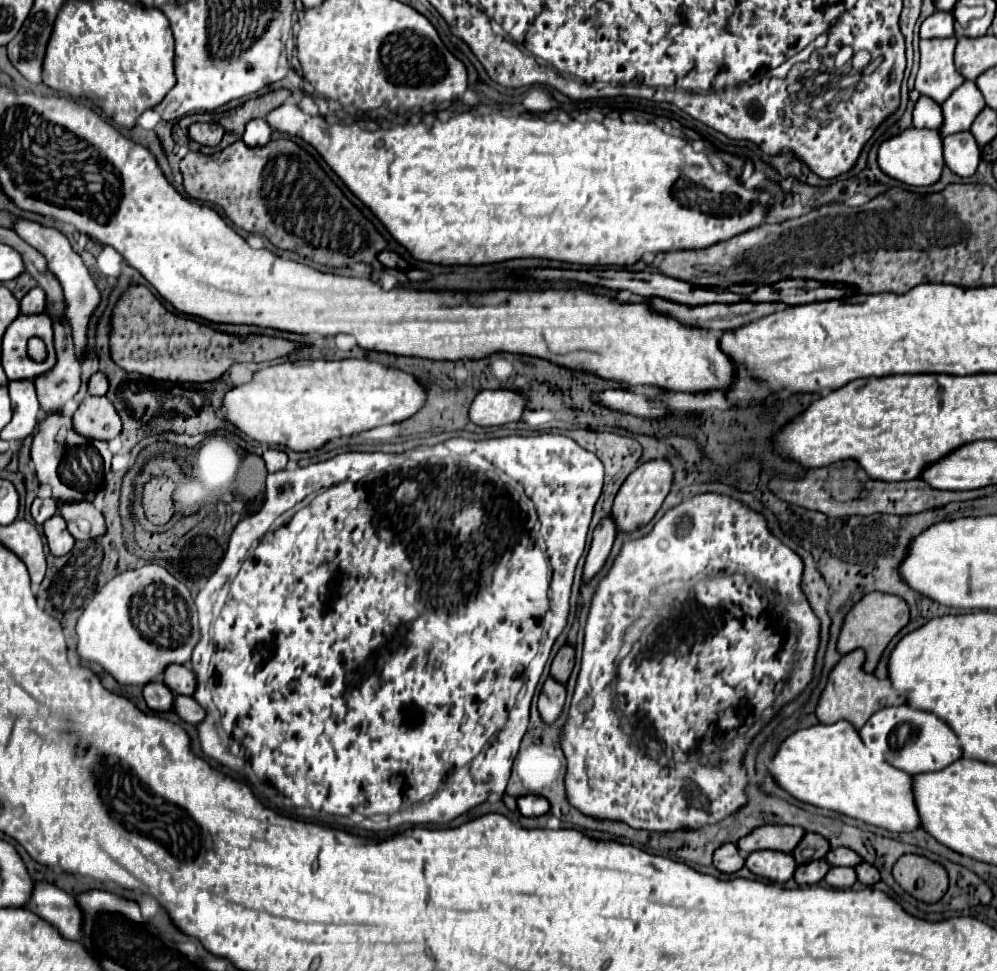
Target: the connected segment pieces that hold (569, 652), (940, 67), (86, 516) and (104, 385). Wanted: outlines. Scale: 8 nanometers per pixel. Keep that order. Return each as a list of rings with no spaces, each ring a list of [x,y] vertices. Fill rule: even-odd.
[[[569,644],[561,646],[559,652],[557,652],[555,658],[553,658],[551,676],[553,676],[557,682],[565,684],[565,682],[569,680],[569,674],[571,674],[571,670],[573,670],[573,664],[575,664],[575,650],[573,650],[573,646],[569,646]]]
[[[955,38],[921,40],[921,66],[915,80],[915,90],[929,96],[937,104],[943,104],[965,78],[953,66]]]
[[[59,502],[57,506],[75,540],[99,538],[105,534],[103,514],[93,506],[93,502]]]
[[[103,372],[93,374],[89,380],[89,394],[103,396],[103,394],[107,394],[107,390],[109,390],[109,380],[105,378],[105,374]]]

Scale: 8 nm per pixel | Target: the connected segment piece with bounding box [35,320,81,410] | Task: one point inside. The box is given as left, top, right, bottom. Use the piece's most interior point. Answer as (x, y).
(56, 387)

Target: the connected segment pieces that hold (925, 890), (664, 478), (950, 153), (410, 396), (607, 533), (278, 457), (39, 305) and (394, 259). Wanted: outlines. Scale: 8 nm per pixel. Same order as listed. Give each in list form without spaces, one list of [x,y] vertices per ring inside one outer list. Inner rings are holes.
[[[903,854],[893,866],[895,882],[923,902],[937,902],[949,888],[947,870],[917,854]]]
[[[655,458],[649,460],[645,464],[641,464],[637,470],[633,470],[633,474],[629,474],[629,478],[623,482],[621,490],[615,496],[615,504],[613,504],[613,518],[617,522],[617,530],[637,530],[641,526],[645,526],[647,522],[653,520],[653,516],[657,514],[657,510],[661,508],[665,496],[669,494],[673,486],[673,466],[667,458]]]
[[[957,132],[943,138],[943,152],[945,164],[961,178],[973,176],[981,162],[981,150],[971,132]]]
[[[297,360],[259,370],[251,382],[225,394],[227,420],[261,444],[313,452],[333,438],[403,422],[427,402],[425,386],[399,368],[369,360]]]
[[[611,516],[603,518],[595,532],[593,532],[593,542],[591,542],[591,550],[587,554],[587,562],[585,562],[585,570],[583,570],[583,580],[589,580],[591,576],[595,576],[603,564],[605,564],[605,558],[609,556],[611,552],[611,546],[613,546],[613,540],[615,540],[615,522]]]
[[[269,448],[263,452],[263,460],[267,462],[267,470],[269,472],[277,472],[283,470],[287,466],[287,454],[279,448]]]
[[[37,286],[23,296],[21,314],[41,314],[41,312],[45,312],[45,292]]]
[[[383,250],[381,254],[377,254],[377,260],[385,266],[385,268],[399,268],[399,256],[391,250]]]

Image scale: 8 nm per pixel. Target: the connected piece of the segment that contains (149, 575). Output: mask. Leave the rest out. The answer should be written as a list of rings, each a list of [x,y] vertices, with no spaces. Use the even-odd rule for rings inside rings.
[[[145,564],[115,576],[95,594],[77,622],[77,636],[77,650],[81,658],[101,664],[119,684],[145,686],[149,682],[163,680],[163,672],[169,664],[187,664],[193,646],[197,646],[197,638],[201,638],[201,632],[197,622],[197,608],[189,588],[163,566]]]

